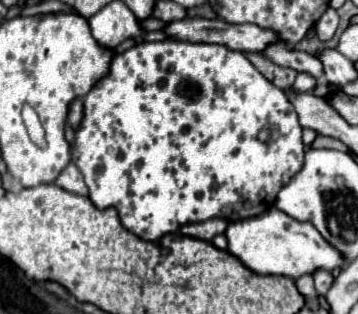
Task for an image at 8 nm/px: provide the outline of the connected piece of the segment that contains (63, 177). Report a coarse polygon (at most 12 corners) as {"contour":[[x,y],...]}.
{"contour":[[75,164],[57,176],[55,184],[73,194],[87,194]]}

